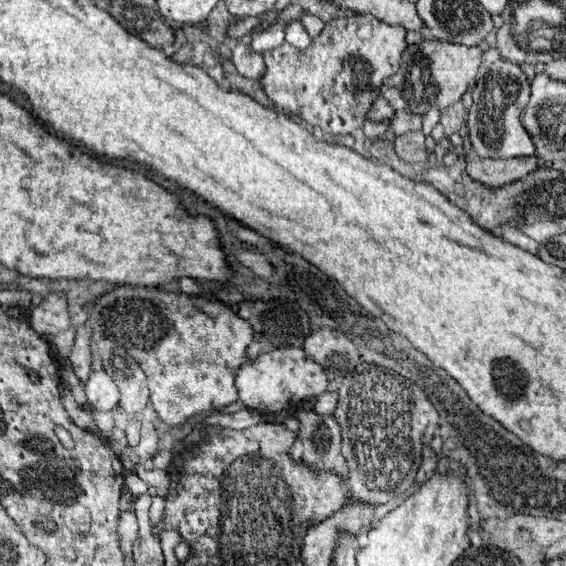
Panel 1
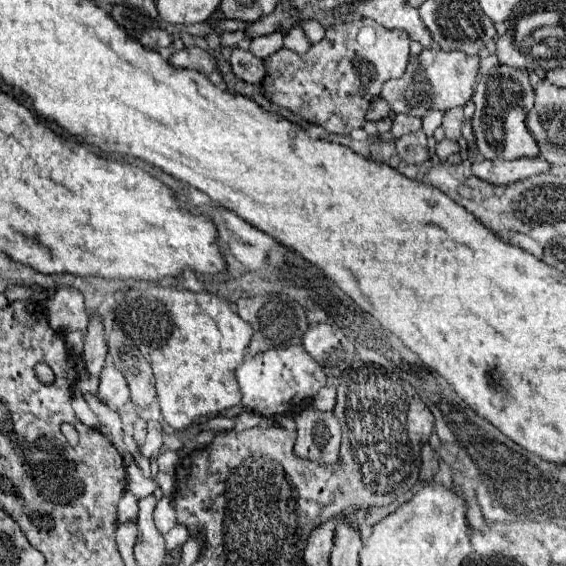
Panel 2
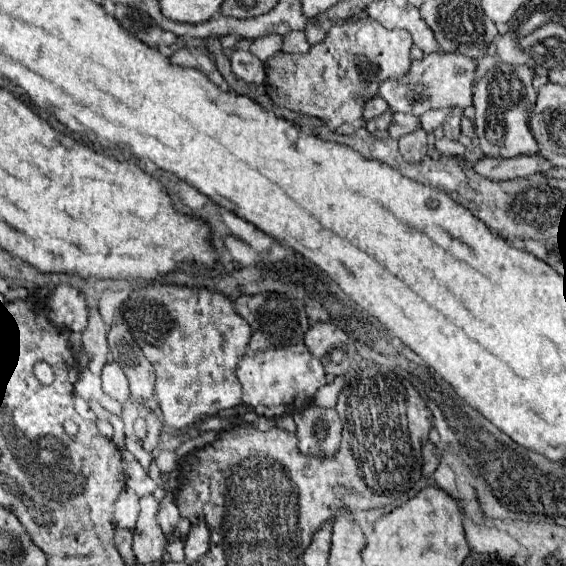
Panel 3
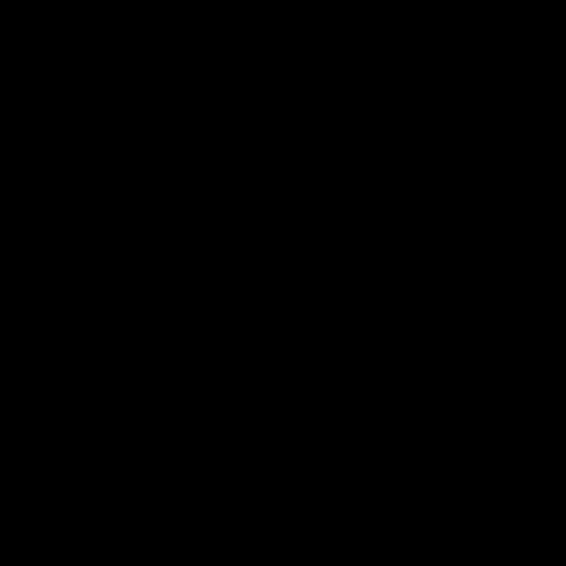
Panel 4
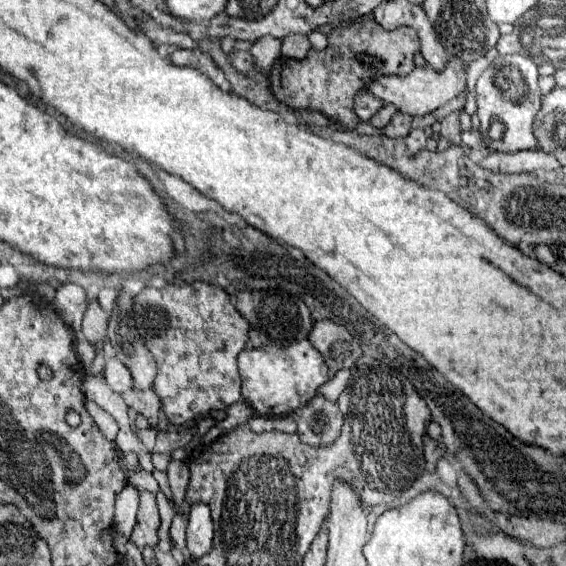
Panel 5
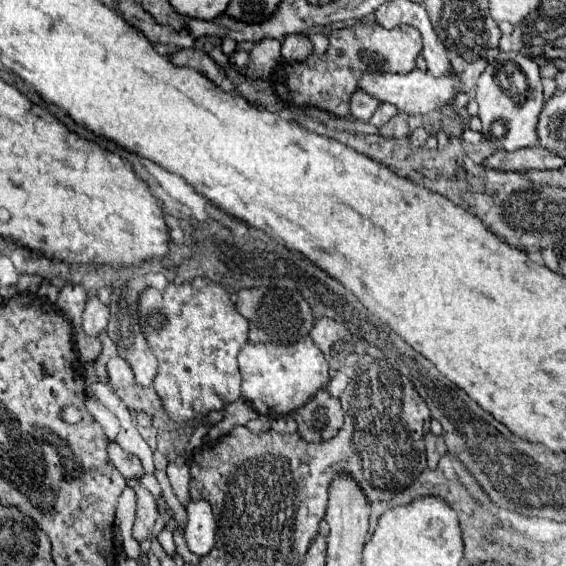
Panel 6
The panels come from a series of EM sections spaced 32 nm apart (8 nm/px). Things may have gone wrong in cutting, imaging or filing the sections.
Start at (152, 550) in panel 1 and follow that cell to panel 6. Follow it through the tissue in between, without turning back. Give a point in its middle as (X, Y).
(146, 517)

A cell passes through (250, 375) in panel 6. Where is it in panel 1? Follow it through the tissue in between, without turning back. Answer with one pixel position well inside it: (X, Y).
(277, 383)

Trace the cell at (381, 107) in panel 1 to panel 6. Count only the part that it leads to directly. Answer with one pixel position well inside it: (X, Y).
(363, 107)

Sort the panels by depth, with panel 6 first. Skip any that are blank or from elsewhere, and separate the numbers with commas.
6, 5, 3, 2, 1

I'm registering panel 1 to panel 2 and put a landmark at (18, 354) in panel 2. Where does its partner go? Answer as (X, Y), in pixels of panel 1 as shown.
(4, 356)

